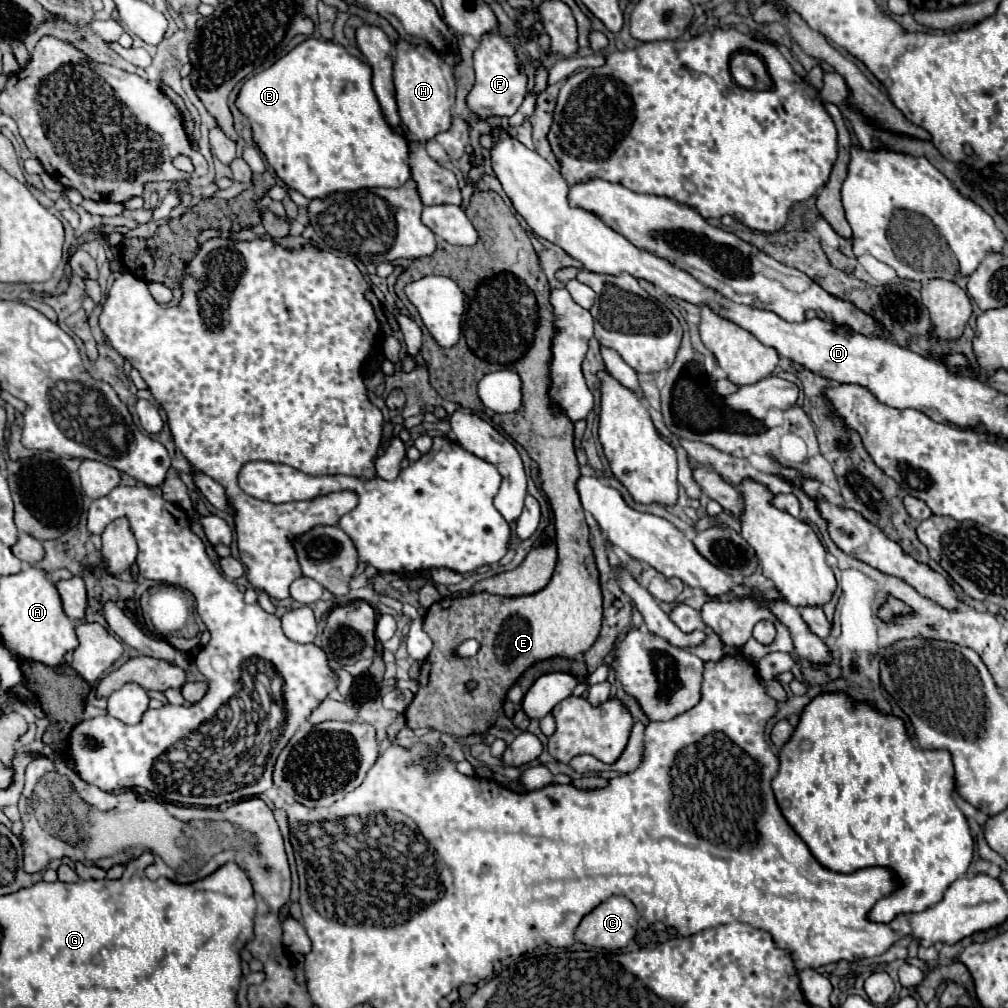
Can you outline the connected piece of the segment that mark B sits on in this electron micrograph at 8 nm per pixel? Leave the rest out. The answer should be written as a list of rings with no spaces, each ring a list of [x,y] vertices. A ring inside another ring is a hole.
[[[314,38],[304,40],[270,68],[246,80],[236,96],[236,108],[248,120],[252,138],[276,176],[286,188],[300,192],[308,200],[360,188],[400,188],[410,180],[410,168],[406,164],[408,144],[384,120],[372,90],[372,68],[360,58],[350,56],[340,44]]]

